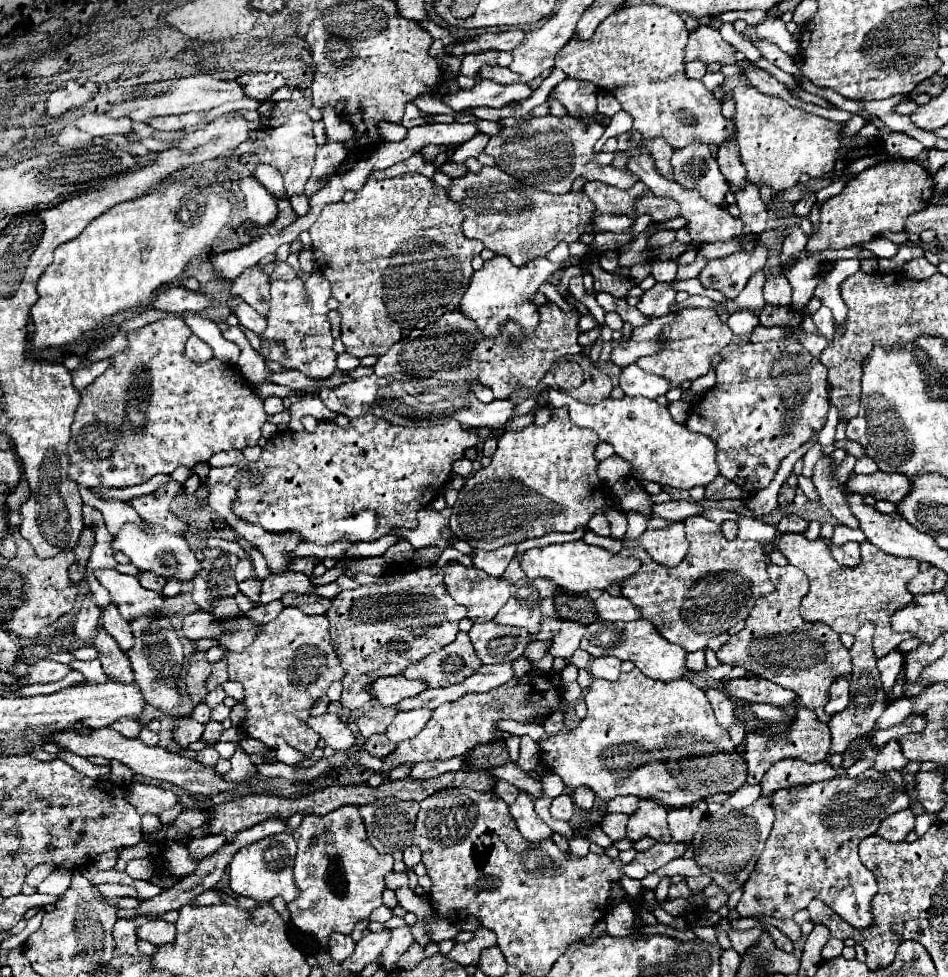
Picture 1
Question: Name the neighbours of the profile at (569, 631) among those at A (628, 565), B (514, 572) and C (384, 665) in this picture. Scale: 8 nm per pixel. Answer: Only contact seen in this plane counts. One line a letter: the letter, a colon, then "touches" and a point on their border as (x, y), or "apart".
A: apart
B: apart
C: apart

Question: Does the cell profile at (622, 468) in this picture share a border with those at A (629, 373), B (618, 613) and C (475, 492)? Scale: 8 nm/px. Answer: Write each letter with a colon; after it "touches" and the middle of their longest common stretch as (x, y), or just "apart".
A: apart
B: apart
C: touches (599, 477)

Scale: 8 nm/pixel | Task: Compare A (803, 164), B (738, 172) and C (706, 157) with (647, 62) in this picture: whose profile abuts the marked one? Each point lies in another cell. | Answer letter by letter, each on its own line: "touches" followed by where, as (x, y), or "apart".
A: touches (734, 127)
B: touches (726, 141)
C: touches (692, 142)

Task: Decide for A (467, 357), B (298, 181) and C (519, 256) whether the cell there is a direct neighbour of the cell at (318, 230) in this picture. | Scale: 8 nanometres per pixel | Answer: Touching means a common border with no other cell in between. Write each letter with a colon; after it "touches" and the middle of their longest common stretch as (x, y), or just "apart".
A: touches (416, 328)
B: apart
C: touches (463, 219)

